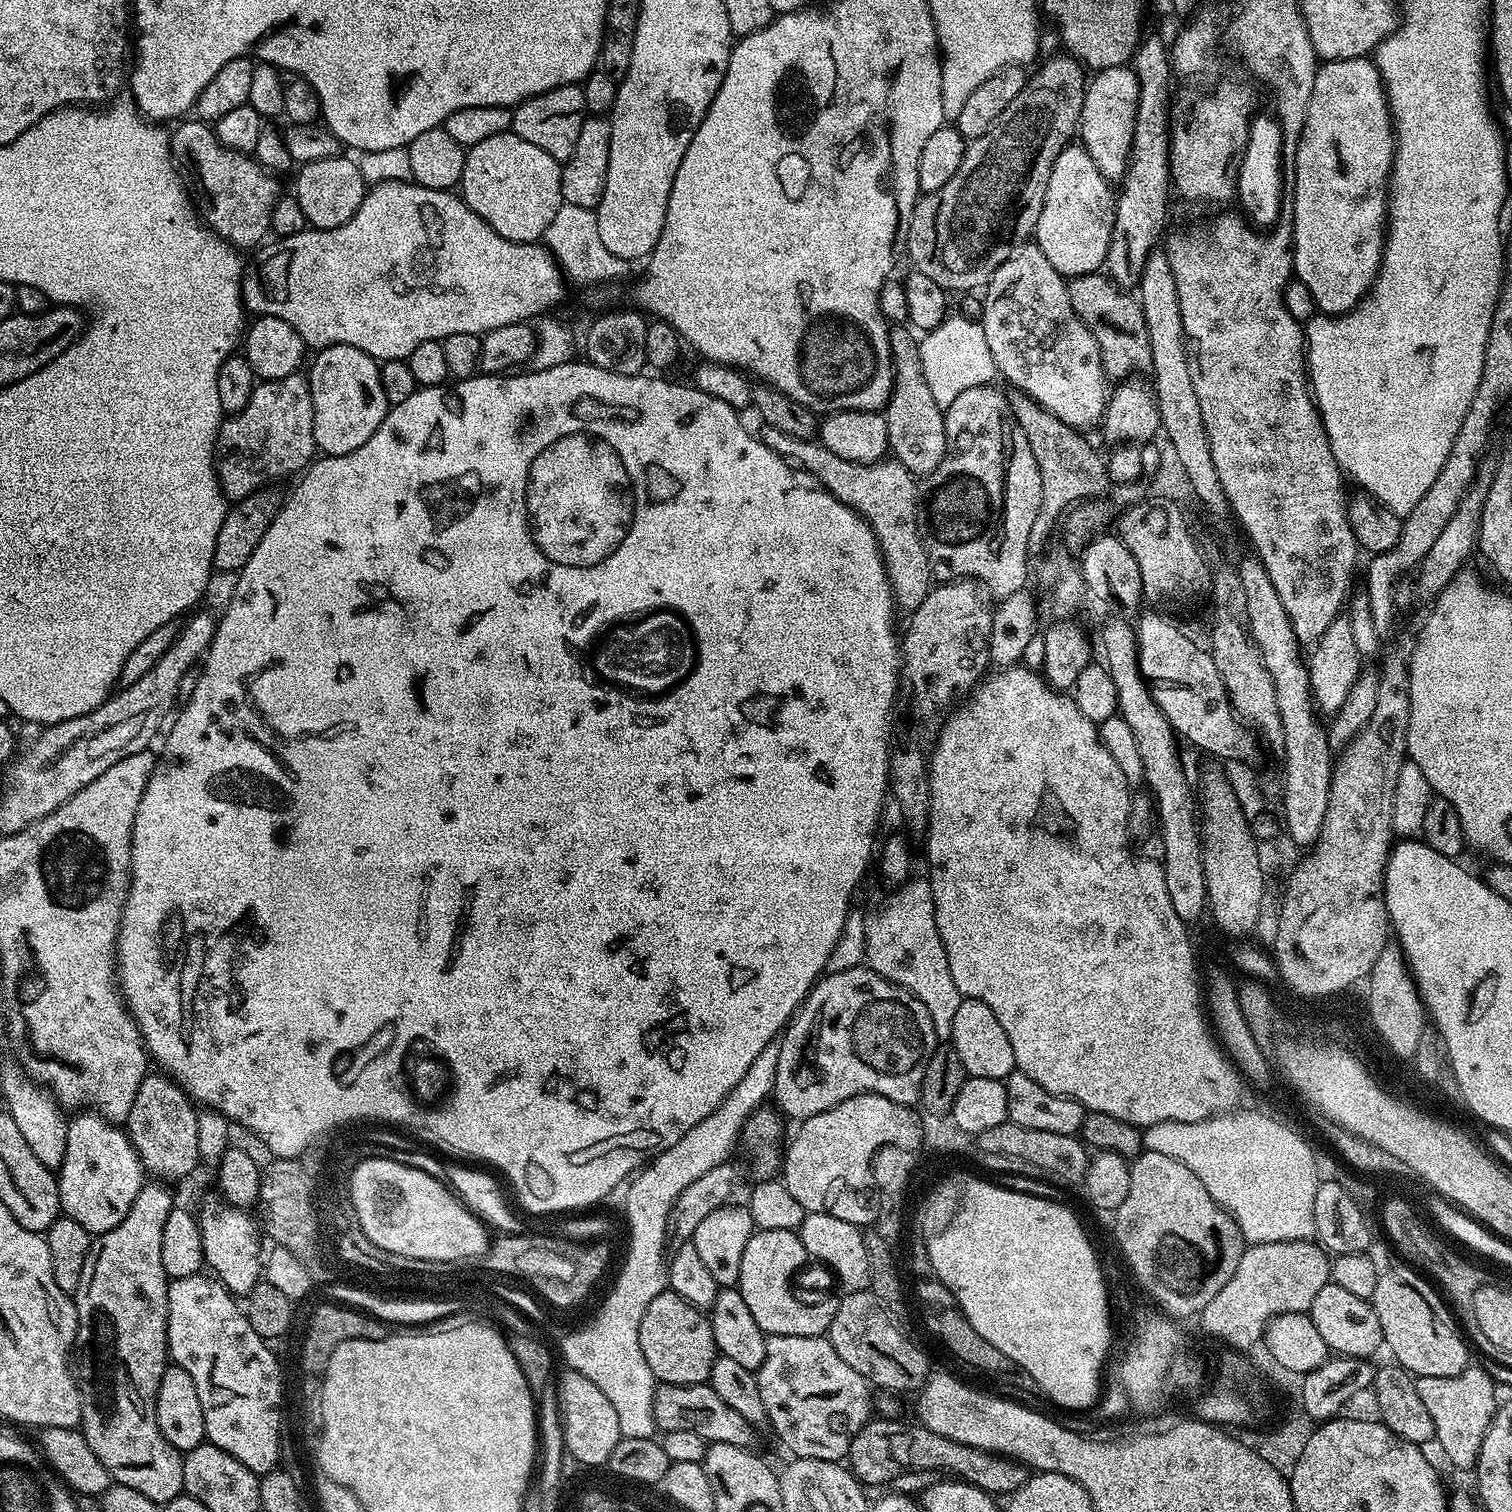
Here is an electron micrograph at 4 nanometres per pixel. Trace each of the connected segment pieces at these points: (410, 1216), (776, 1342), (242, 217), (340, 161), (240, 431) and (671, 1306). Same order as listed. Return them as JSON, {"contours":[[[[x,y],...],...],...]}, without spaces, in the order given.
{"contours":[[[[370,1157],[356,1164],[347,1183],[350,1203],[356,1212],[362,1234],[376,1247],[391,1249],[392,1254],[404,1255],[406,1258],[452,1263],[468,1262],[475,1256],[483,1257],[490,1247],[490,1232],[484,1221],[465,1206],[464,1201],[445,1181],[431,1177],[422,1170],[386,1158]]],[[[827,1335],[768,1336],[766,1358],[762,1358],[762,1366],[756,1371],[756,1381],[768,1415],[767,1423],[772,1424],[777,1438],[792,1451],[791,1455],[802,1460],[843,1461],[850,1450],[850,1442],[854,1442],[858,1430],[862,1430],[873,1415],[874,1400],[868,1397],[868,1381],[838,1358],[838,1350],[834,1350]]],[[[199,118],[185,119],[173,128],[176,128],[171,129],[170,132],[173,157],[180,162],[192,159],[192,164],[196,167],[197,174],[200,175],[200,188],[204,191],[204,212],[202,208],[204,223],[221,240],[225,240],[237,250],[252,247],[255,249],[257,246],[263,245],[265,243],[264,235],[267,237],[270,232],[270,210],[274,210],[274,202],[278,202],[282,195],[280,184],[276,181],[279,179],[273,173],[264,171],[259,162],[249,153],[235,152],[226,146],[222,146],[215,131]]],[[[341,154],[334,158],[322,158],[318,162],[303,165],[295,173],[294,195],[302,214],[306,214],[309,225],[316,230],[331,230],[348,223],[351,216],[362,207],[366,183],[355,159],[347,160]]],[[[295,372],[286,378],[260,380],[244,409],[231,413],[220,426],[216,439],[216,476],[225,497],[235,502],[271,485],[271,480],[303,473],[317,452],[314,406],[307,375]]],[[[666,1290],[646,1306],[646,1314],[642,1314],[642,1326],[638,1330],[638,1342],[642,1346],[642,1354],[646,1357],[646,1366],[654,1374],[660,1384],[677,1384],[690,1386],[691,1384],[708,1383],[708,1375],[717,1358],[714,1330],[711,1319],[701,1309],[686,1302],[677,1292]]]]}

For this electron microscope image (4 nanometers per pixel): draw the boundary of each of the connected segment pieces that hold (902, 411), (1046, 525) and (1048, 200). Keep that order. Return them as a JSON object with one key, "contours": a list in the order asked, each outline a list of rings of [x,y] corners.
{"contours":[[[[891,325],[886,332],[892,360],[892,392],[884,413],[887,418],[887,438],[891,455],[906,466],[914,476],[933,472],[947,455],[943,409],[934,402],[922,370],[920,343],[907,325]]],[[[1013,391],[1008,398],[1008,408],[1017,422],[1037,459],[1039,474],[1042,477],[1042,503],[1037,518],[1030,530],[1027,543],[1028,554],[1035,556],[1043,550],[1052,530],[1057,529],[1058,521],[1063,517],[1066,507],[1079,500],[1092,500],[1101,497],[1109,489],[1107,463],[1097,450],[1083,437],[1079,429],[1070,427],[1056,415],[1050,414],[1040,404],[1034,402],[1022,392]]],[[[1079,142],[1069,143],[1068,147],[1054,158],[1054,166],[1050,170],[1050,182],[1046,182],[1046,198],[1042,202],[1042,214],[1038,214],[1034,242],[1046,254],[1046,259],[1054,270],[1058,270],[1065,278],[1081,276],[1090,272],[1101,271],[1108,259],[1110,234],[1116,217],[1116,196],[1113,185],[1094,166],[1090,154]]]]}

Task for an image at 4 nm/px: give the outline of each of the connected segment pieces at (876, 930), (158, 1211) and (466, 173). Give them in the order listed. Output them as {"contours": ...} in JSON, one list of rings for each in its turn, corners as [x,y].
{"contours":[[[[926,878],[909,879],[907,884],[901,884],[884,900],[884,905],[873,916],[865,919],[866,926],[866,957],[867,967],[872,968],[882,978],[891,984],[905,988],[914,994],[930,1010],[937,1041],[948,1042],[952,1039],[952,1023],[954,1013],[958,1010],[962,999],[958,986],[954,986],[954,978],[950,978],[950,962],[946,958],[946,950],[942,948],[942,938],[938,934],[938,922],[934,910],[934,894],[932,884]]],[[[145,1182],[142,1190],[138,1190],[138,1198],[134,1198],[134,1206],[130,1206],[130,1214],[126,1214],[126,1218],[122,1218],[122,1222],[118,1222],[118,1226],[114,1226],[114,1230],[101,1232],[93,1239],[86,1258],[86,1266],[82,1266],[82,1282],[74,1293],[76,1306],[74,1375],[82,1398],[82,1418],[79,1431],[84,1433],[90,1450],[94,1450],[98,1462],[102,1462],[102,1466],[106,1466],[109,1477],[115,1483],[130,1486],[130,1490],[138,1490],[138,1494],[146,1494],[146,1498],[150,1498],[155,1504],[161,1506],[170,1503],[175,1496],[184,1492],[184,1479],[182,1478],[184,1456],[177,1448],[170,1446],[170,1442],[166,1442],[162,1430],[158,1430],[158,1418],[156,1417],[158,1386],[165,1368],[170,1364],[168,1355],[168,1286],[170,1278],[162,1266],[162,1230],[166,1227],[166,1218],[170,1218],[174,1207],[172,1192],[168,1188],[171,1187],[164,1182]]],[[[509,130],[467,149],[458,192],[464,205],[492,227],[500,239],[528,246],[543,237],[546,226],[554,222],[554,214],[564,203],[561,167],[561,161],[550,158],[546,150],[538,150],[538,146]]]]}

